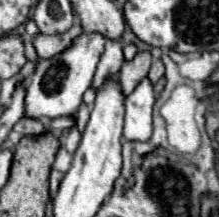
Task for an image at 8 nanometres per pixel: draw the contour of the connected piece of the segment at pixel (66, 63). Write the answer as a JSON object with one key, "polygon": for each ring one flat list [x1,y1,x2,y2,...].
{"polygon":[[81,33,73,39,73,47,61,51,61,55,53,55,51,59,39,59,31,83,27,85,25,97,25,115,27,117,65,117,75,115,81,105,83,93,91,87,95,67,99,57,103,55,105,37,101,33]]}

